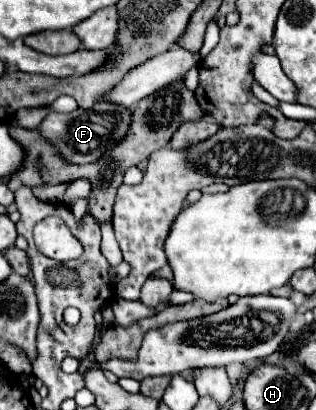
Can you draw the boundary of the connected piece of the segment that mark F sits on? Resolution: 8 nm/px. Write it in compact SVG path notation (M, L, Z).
M97 102L93 108L83 110L77 108L71 114L59 114L51 112L39 126L41 134L51 140L59 152L73 164L91 164L95 160L101 160L115 144L123 142L123 136L127 136L127 126L131 126L131 110L123 108L121 104L113 102Z

